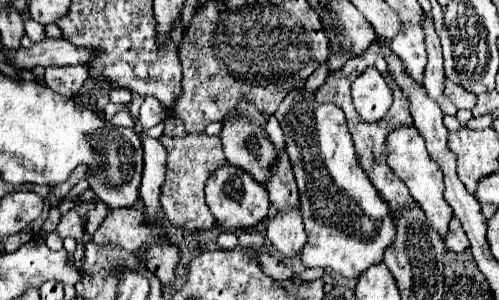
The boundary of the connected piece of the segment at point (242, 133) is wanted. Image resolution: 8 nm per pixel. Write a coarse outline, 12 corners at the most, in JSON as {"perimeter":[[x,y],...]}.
{"perimeter":[[242,102],[222,128],[228,164],[262,186],[276,148],[266,118]]}

